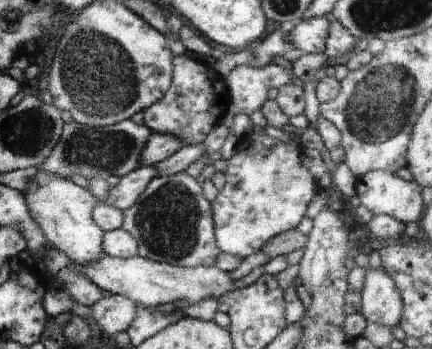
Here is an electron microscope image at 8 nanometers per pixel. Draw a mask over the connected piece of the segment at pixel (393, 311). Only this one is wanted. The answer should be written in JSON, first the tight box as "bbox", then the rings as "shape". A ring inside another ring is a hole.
{"bbox":[360,266,402,332],"shape":[[[382,266],[366,269],[360,313],[368,324],[375,323],[392,332],[401,320],[402,296],[392,276],[386,276],[382,270]]]}

